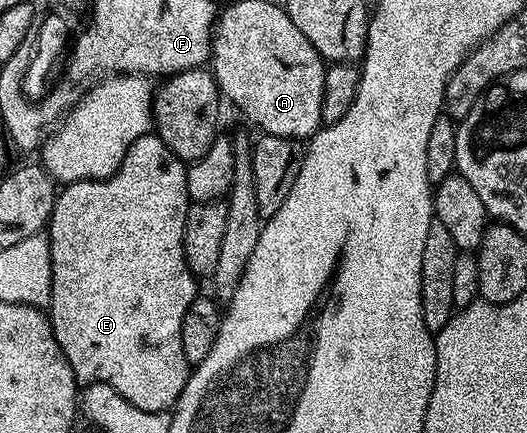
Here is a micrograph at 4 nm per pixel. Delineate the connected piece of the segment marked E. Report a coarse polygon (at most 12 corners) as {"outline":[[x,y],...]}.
{"outline":[[156,132],[47,226],[78,382],[172,410],[186,162]]}

